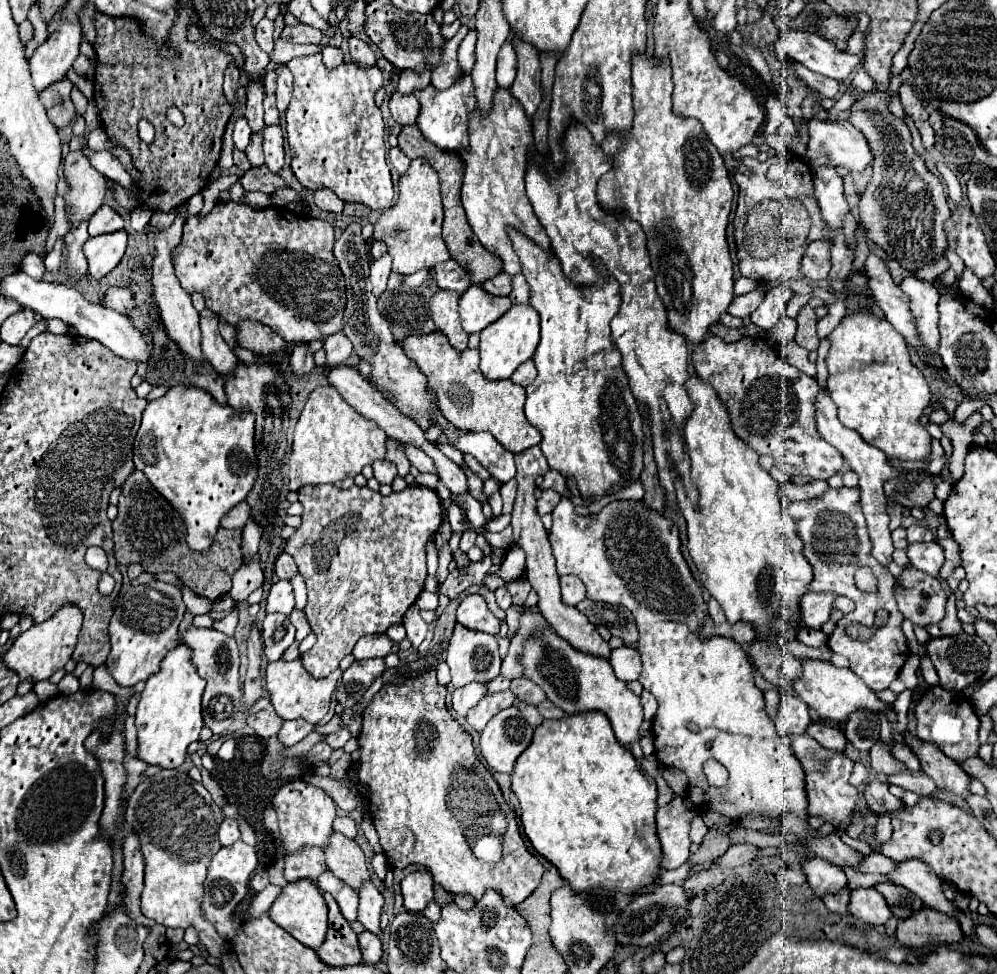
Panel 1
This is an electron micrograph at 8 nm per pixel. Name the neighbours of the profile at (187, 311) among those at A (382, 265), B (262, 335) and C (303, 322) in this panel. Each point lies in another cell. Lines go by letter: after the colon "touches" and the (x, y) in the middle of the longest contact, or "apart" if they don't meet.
A: apart
B: apart
C: touches (174, 262)

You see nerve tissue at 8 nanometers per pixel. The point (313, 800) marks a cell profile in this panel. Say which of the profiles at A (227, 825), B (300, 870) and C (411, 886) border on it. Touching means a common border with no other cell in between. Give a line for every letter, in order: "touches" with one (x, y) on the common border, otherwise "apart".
A: apart
B: touches (303, 846)
C: apart

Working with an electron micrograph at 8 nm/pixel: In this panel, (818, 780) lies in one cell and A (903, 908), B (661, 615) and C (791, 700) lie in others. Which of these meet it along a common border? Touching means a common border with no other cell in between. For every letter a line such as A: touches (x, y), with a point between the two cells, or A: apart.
A: apart
B: touches (803, 773)
C: touches (793, 733)

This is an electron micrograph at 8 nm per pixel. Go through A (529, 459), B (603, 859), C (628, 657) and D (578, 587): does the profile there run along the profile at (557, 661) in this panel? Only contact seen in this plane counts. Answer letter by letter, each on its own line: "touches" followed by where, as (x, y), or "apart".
A: touches (573, 645)
B: touches (607, 719)
C: touches (614, 673)
D: apart

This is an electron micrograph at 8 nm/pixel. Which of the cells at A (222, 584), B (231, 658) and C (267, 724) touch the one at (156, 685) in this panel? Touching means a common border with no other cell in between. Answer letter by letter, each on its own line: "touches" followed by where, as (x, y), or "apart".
A: apart
B: touches (200, 676)
C: apart

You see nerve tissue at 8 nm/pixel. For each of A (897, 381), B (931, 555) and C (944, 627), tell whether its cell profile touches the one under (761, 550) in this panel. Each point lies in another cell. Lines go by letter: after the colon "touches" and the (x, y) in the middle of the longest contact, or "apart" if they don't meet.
A: apart
B: apart
C: apart

